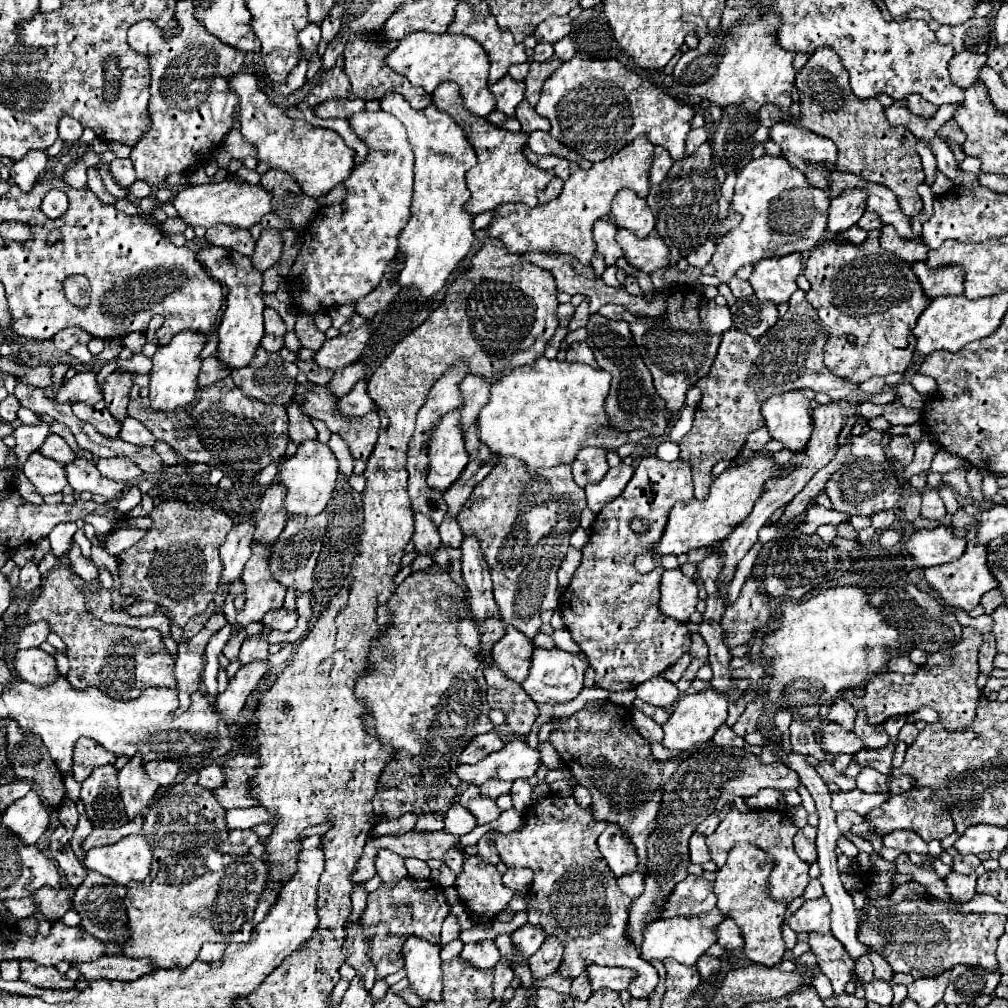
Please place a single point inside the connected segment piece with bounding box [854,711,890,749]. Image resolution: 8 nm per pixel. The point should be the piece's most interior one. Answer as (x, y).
(875, 737)

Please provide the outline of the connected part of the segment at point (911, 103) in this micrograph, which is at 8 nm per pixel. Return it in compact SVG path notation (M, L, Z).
M920 95L906 97L906 101L908 101L908 109L910 109L914 115L918 115L918 117L926 117L926 119L930 119L930 117L934 117L934 113L938 111L936 105L924 101L924 97L920 97Z

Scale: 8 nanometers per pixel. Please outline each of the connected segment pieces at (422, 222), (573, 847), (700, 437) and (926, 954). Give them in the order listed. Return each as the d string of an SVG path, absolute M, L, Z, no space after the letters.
M392 91L380 99L380 107L404 123L416 155L412 215L398 237L398 255L404 255L404 269L398 275L398 283L430 297L442 289L448 275L472 247L474 217L464 211L464 203L470 199L464 175L478 163L478 159L466 131L448 113L438 111L434 103L426 109L412 109L402 95Z
M548 797L548 799L544 799L544 801L536 803L536 805L532 805L532 807L526 811L526 825L524 825L520 831L516 831L514 835L502 835L502 833L494 831L494 833L492 833L492 835L494 835L492 843L496 845L500 857L504 859L504 863L506 863L508 867L530 867L530 869L534 871L534 881L532 881L532 893L534 893L534 897L530 897L528 911L526 911L526 913L528 913L528 923L532 923L532 925L542 925L544 931L546 931L548 935L556 935L556 937L562 941L562 945L564 945L564 959L562 959L562 965L560 965L558 973L562 973L562 975L570 975L570 977L576 977L576 975L580 975L580 973L584 971L584 965L590 965L590 963L594 963L594 965L630 967L630 969L634 969L634 971L638 973L638 977L632 981L632 985L630 985L630 989L628 989L630 995L636 997L636 999L648 999L648 997L654 993L656 985L658 985L658 973L656 973L656 969L654 969L650 963L646 963L642 957L638 957L638 951L634 949L634 945L630 943L630 939L624 937L624 935L626 935L626 927L628 927L630 897L624 897L624 893L620 893L620 889L618 889L618 885L616 885L616 877L614 877L614 873L608 869L608 863L604 861L604 857L600 857L600 851L598 851L598 847L596 847L596 839L598 839L600 833L606 829L606 825L608 825L608 823L604 823L604 821L596 821L596 819L592 817L592 807L586 807L586 809L580 807L580 805L576 803L574 797Z
M798 289L790 297L790 307L784 317L760 339L752 339L748 333L728 329L722 335L722 343L714 365L706 377L696 385L702 391L702 401L696 407L696 417L690 433L680 439L680 459L692 463L694 473L694 497L708 497L708 489L714 481L712 467L722 459L734 459L740 455L746 437L764 427L760 415L760 405L772 397L786 391L812 389L826 393L832 401L844 401L859 385L848 383L840 377L834 377L824 367L824 345L826 337L820 325L820 319L812 305L804 299L804 293Z
M872 853L870 855L870 867L868 867L868 871L862 875L862 881L864 881L864 889L862 889L862 893L868 897L868 905L862 909L862 913L866 915L866 919L864 921L860 921L860 925L858 925L858 929L860 929L860 941L864 941L864 945L866 945L866 939L868 939L868 927L870 927L870 937L872 939L888 939L888 943L884 945L884 951L882 951L882 957L890 963L890 967L896 971L896 973L910 973L910 975L914 975L914 979L920 979L920 977L936 977L936 975L940 975L940 973L944 973L944 971L948 971L948 969L952 969L954 965L958 965L958 963L962 963L962 965L980 965L980 967L984 967L984 969L998 969L998 961L996 961L996 955L994 955L994 951L996 951L996 943L998 943L998 937L1004 933L1004 925L1006 925L1006 917L1004 915L986 915L986 913L960 913L960 911L956 911L956 905L960 905L960 901L956 901L956 899L948 899L948 901L940 901L940 899L936 899L936 897L920 897L920 899L914 899L914 901L900 901L900 903L896 903L896 901L892 901L890 899L890 893L892 893L892 887L894 887L894 875L896 875L896 865L894 863L890 863L890 861L884 861L878 853Z

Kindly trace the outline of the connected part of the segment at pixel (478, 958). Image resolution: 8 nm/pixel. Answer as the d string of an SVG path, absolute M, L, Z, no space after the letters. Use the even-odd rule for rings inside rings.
M480 941L480 943L466 943L462 953L462 959L474 963L476 967L494 967L500 961L500 951L494 941Z

